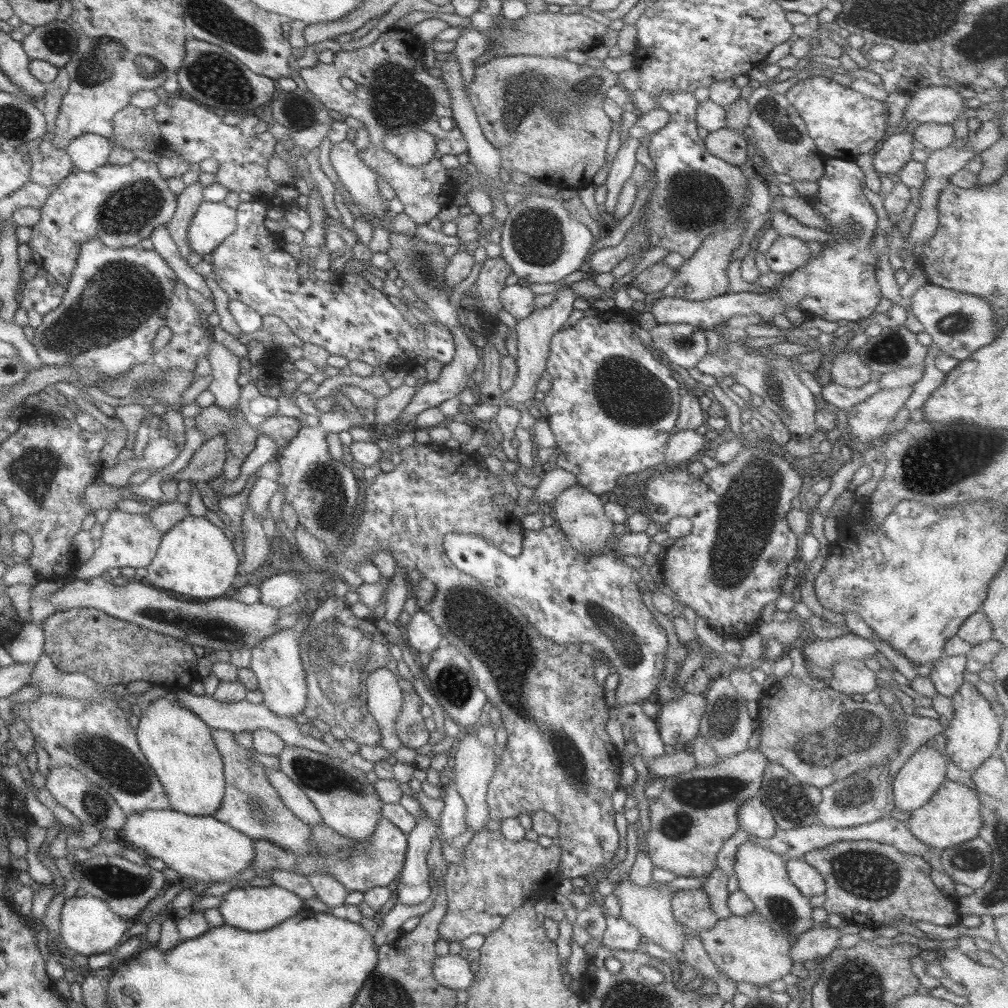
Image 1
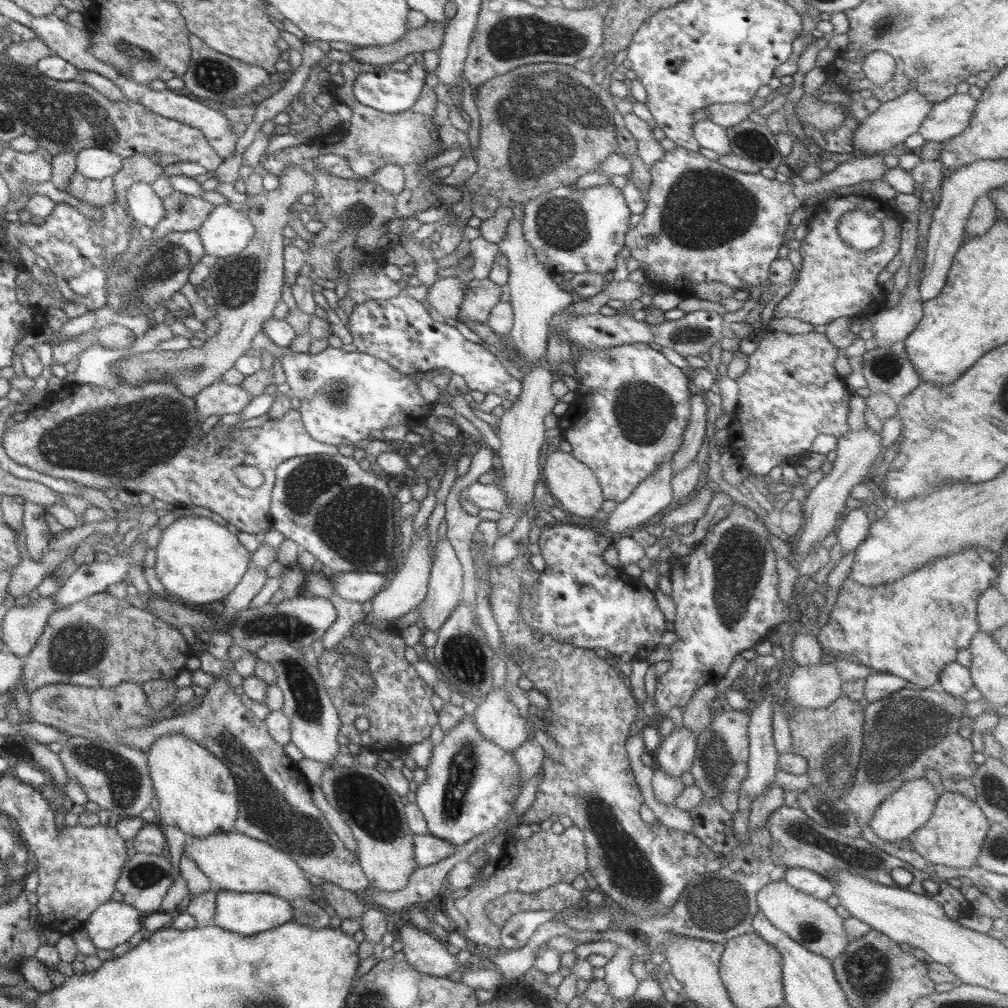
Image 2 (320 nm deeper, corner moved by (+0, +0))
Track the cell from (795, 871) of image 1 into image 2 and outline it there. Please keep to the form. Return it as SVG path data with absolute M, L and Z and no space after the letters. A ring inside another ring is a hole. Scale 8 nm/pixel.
M786 868L783 880L791 888L823 901L831 896L834 888L834 883L829 879L805 868Z

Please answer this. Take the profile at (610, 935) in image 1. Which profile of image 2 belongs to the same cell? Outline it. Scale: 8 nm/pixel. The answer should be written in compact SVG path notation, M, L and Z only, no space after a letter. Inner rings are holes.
M619 946L613 957L602 964L605 972L603 981L608 993L615 1000L626 1000L635 992L638 980L630 971L631 954L631 950Z

